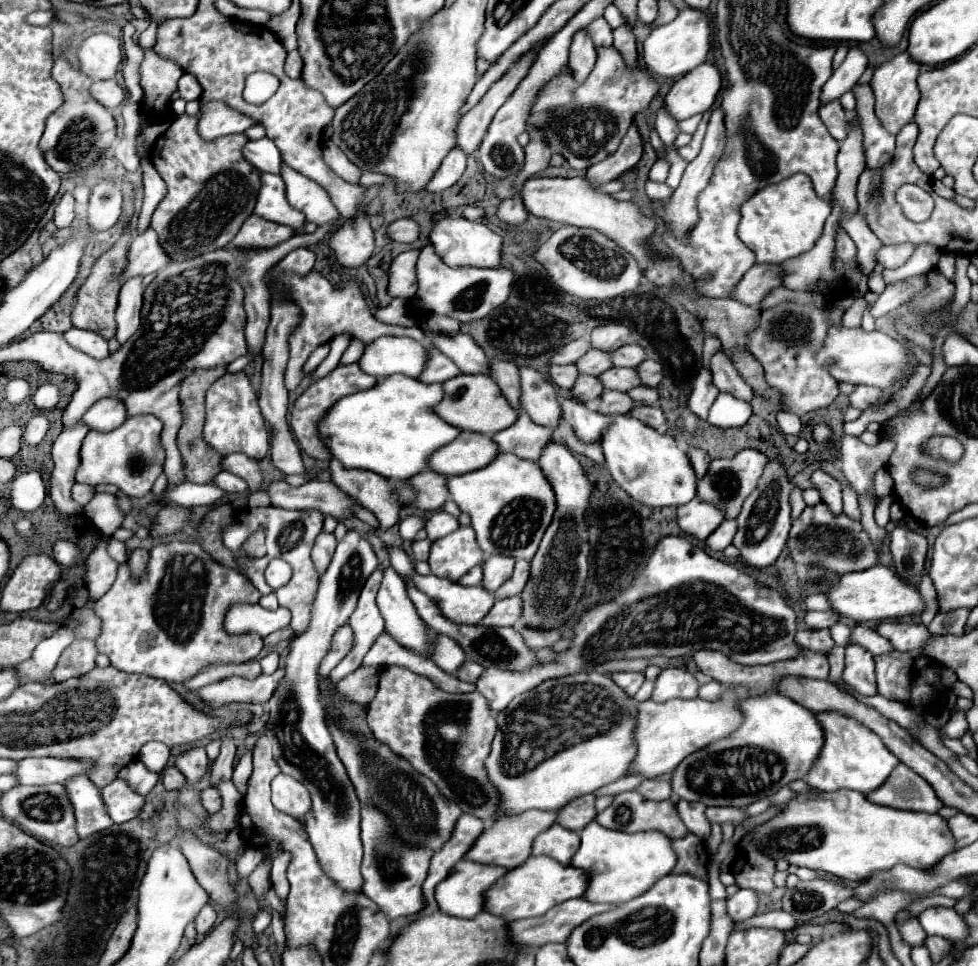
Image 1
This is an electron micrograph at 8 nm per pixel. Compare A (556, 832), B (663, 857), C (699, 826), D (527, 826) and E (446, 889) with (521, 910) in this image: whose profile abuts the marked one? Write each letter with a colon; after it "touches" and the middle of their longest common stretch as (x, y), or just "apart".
A: touches (551, 858)
B: touches (586, 877)
C: apart
D: touches (520, 864)
E: touches (489, 887)

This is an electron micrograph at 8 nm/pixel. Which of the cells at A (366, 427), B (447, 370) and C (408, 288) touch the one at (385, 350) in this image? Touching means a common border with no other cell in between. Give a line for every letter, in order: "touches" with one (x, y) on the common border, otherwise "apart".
A: touches (399, 373)
B: touches (426, 360)
C: apart

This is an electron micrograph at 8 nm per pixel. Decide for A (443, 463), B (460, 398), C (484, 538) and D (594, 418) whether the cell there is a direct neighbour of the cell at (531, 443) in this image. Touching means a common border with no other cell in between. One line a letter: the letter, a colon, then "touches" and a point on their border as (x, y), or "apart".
A: touches (495, 444)
B: touches (508, 426)
C: touches (517, 456)
D: apart

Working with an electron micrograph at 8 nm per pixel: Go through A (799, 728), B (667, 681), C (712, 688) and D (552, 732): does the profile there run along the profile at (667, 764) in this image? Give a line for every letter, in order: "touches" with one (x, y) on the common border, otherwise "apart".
A: touches (715, 740)
B: touches (673, 698)
C: touches (714, 700)
D: touches (633, 739)

